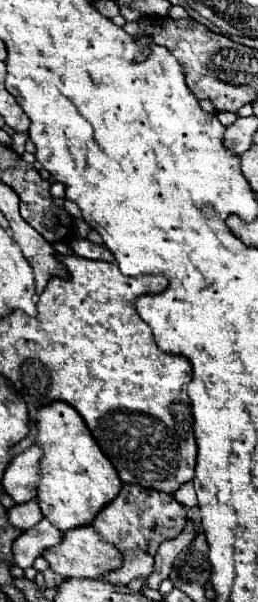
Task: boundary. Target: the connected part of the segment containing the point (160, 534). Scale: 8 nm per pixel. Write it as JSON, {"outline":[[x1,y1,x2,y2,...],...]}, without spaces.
{"outline":[[123,484,117,498,113,498,105,508,99,510,99,514,93,518,91,526,95,532,111,546,115,546,123,554,123,566,119,570,111,570,103,574,103,578,109,584,115,586,127,586,135,578,147,578,153,570,153,558,157,554,157,548,167,538,175,538,183,532,183,526,187,524,187,512,185,506,181,506,171,494,141,488,135,484]]}

